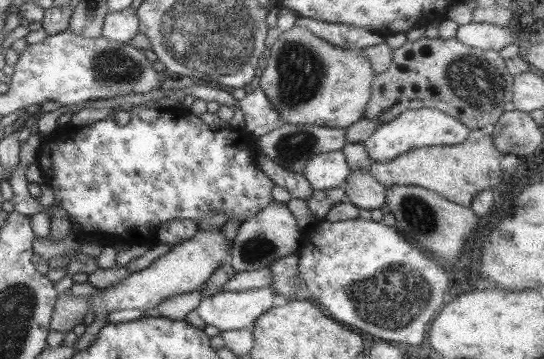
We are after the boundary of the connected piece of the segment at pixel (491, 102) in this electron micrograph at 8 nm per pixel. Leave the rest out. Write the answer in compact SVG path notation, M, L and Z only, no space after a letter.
M423 36L413 42L405 41L399 48L393 49L389 67L373 76L371 97L363 109L362 118L386 123L404 110L429 108L452 116L470 130L477 130L496 123L505 111L511 109L512 97L513 78L505 68L505 60L497 52L465 46L453 37L441 39Z

